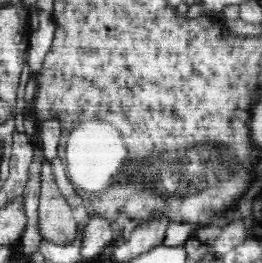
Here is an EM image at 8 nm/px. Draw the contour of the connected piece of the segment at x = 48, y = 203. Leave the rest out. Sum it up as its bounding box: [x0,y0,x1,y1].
[38,160,78,244]

